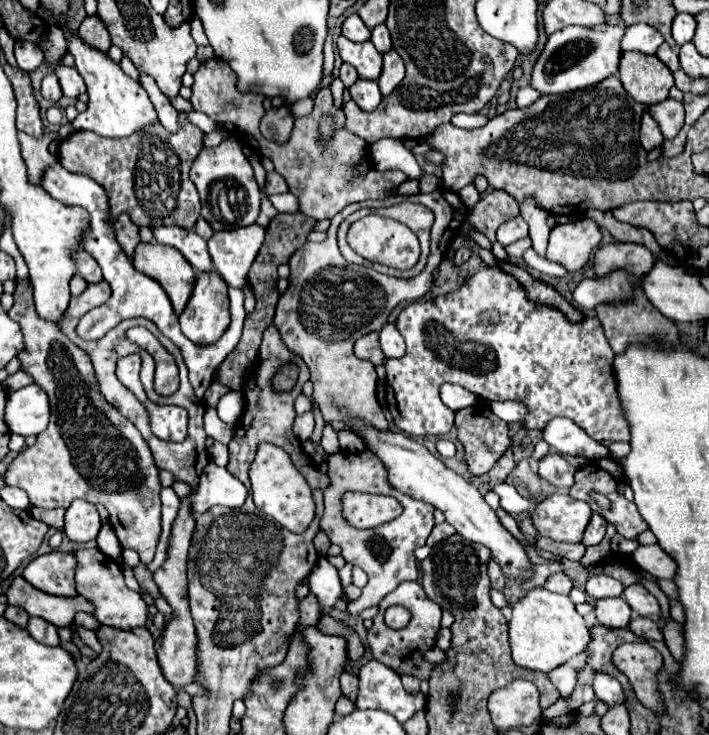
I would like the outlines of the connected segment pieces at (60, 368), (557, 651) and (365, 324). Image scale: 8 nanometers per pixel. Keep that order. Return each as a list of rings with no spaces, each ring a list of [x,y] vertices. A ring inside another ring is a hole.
[[[17,280],[17,290],[13,296],[15,304],[9,310],[9,318],[21,326],[25,336],[25,348],[19,352],[19,360],[23,370],[35,378],[35,384],[47,392],[51,402],[51,420],[47,430],[37,436],[37,444],[19,452],[19,456],[11,462],[5,472],[5,482],[9,486],[23,488],[29,494],[31,506],[69,508],[75,498],[83,498],[91,504],[103,504],[109,510],[111,526],[121,546],[133,548],[141,556],[141,562],[149,564],[161,536],[161,482],[159,468],[155,468],[147,442],[139,436],[139,430],[129,424],[129,420],[123,420],[111,404],[103,402],[87,352],[71,344],[71,340],[67,340],[55,324],[39,320],[31,300],[31,284]]]
[[[533,588],[517,604],[513,604],[513,618],[509,622],[513,662],[521,668],[551,672],[587,648],[591,640],[589,630],[591,628],[585,624],[583,616],[577,614],[569,596],[553,594],[545,588]]]
[[[437,190],[431,194],[417,194],[417,196],[394,195],[384,200],[366,200],[349,204],[335,218],[331,218],[331,226],[327,230],[327,238],[319,244],[307,242],[301,250],[293,254],[289,260],[291,276],[289,276],[289,288],[285,294],[281,294],[277,312],[275,312],[275,326],[281,332],[281,338],[285,346],[291,352],[297,352],[305,364],[311,370],[311,382],[313,382],[313,402],[317,404],[319,412],[323,414],[325,422],[343,422],[347,428],[357,434],[351,428],[351,420],[359,418],[365,424],[371,424],[385,432],[389,428],[385,414],[377,402],[375,388],[377,388],[377,374],[375,366],[367,360],[359,360],[353,354],[353,344],[357,338],[379,332],[391,314],[391,310],[401,302],[411,302],[417,298],[423,298],[431,286],[433,286],[433,270],[443,260],[443,252],[447,252],[447,246],[455,234],[459,234],[459,228],[465,220],[467,208],[461,202],[461,198],[455,192],[449,190]],[[404,201],[419,202],[427,206],[435,214],[435,224],[431,228],[431,254],[425,270],[411,278],[401,280],[393,276],[379,274],[371,268],[349,264],[339,248],[337,248],[337,228],[351,212],[359,208],[379,209],[390,207]]]

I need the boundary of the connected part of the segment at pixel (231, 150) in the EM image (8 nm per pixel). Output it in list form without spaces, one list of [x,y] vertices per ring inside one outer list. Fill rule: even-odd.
[[[227,138],[215,148],[203,148],[191,166],[191,180],[197,186],[203,210],[201,216],[211,224],[213,230],[235,230],[251,226],[259,216],[261,192],[253,176],[253,168],[243,154],[243,144],[235,138]],[[221,196],[225,198],[225,208],[221,208]]]

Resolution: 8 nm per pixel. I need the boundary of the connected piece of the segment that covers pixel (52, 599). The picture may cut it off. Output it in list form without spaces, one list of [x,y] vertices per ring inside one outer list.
[[[17,576],[13,580],[11,588],[7,590],[7,600],[13,606],[25,608],[31,616],[39,616],[55,626],[69,626],[75,612],[87,612],[87,614],[95,612],[95,608],[91,608],[91,604],[87,604],[83,596],[75,598],[51,596],[27,584],[23,576]]]

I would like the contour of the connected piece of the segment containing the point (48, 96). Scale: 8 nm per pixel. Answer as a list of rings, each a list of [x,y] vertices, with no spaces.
[[[47,74],[47,76],[43,78],[43,82],[41,82],[41,96],[43,96],[45,100],[53,100],[53,102],[59,102],[59,98],[63,96],[63,94],[61,94],[61,86],[59,86],[55,74]]]

